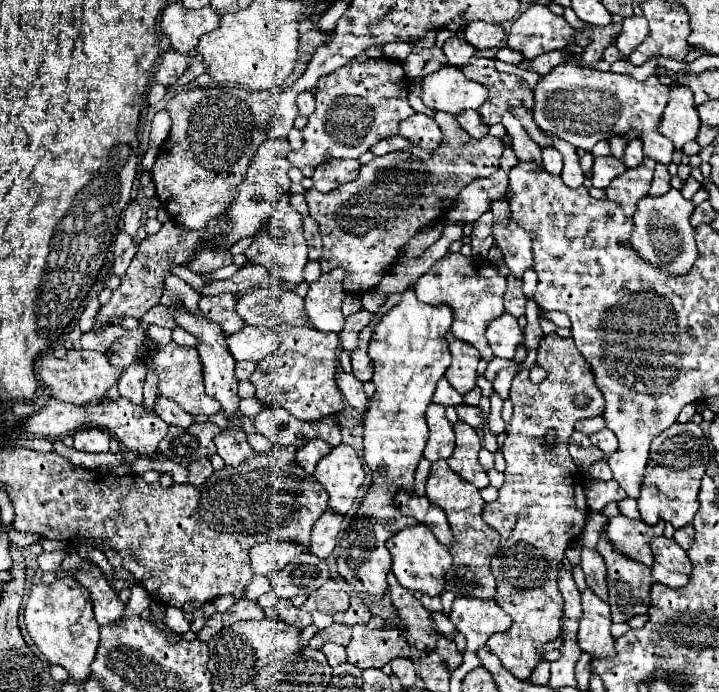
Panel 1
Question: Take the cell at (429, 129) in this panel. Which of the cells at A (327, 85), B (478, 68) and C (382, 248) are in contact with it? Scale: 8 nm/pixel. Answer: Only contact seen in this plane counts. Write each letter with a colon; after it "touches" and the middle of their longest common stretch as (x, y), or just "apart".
A: touches (402, 121)
B: apart
C: touches (436, 123)

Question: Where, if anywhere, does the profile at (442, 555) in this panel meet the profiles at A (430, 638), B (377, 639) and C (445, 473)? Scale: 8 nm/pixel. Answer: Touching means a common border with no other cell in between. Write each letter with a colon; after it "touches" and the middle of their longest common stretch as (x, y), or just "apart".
A: touches (399, 582)
B: apart
C: touches (449, 568)

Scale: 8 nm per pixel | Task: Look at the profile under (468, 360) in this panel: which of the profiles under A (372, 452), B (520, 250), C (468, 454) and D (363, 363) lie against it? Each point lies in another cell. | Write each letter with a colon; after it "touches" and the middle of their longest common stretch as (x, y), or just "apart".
A: touches (449, 351)
B: apart
C: apart
D: apart

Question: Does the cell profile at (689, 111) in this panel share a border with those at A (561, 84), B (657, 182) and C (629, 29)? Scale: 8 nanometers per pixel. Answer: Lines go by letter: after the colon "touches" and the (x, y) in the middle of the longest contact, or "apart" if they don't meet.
A: touches (661, 118)
B: apart
C: apart

